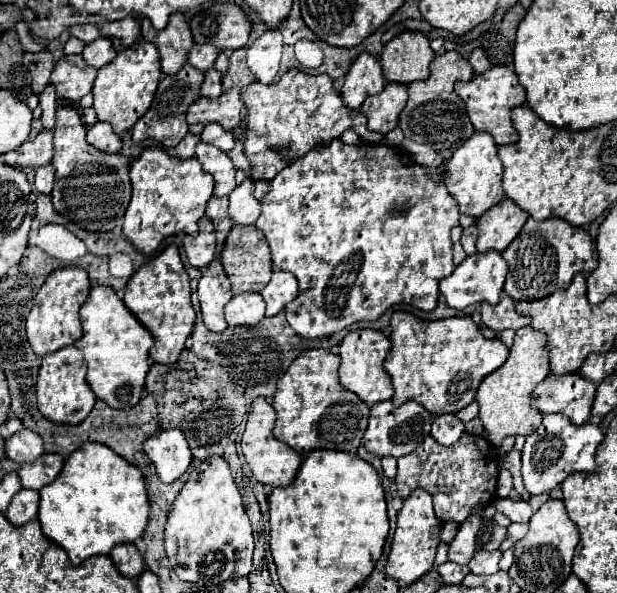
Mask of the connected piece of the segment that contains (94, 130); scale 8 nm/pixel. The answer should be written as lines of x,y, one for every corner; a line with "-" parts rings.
97,121
87,131
87,141
103,153
119,153
121,151
121,137
117,133
113,133
109,123

